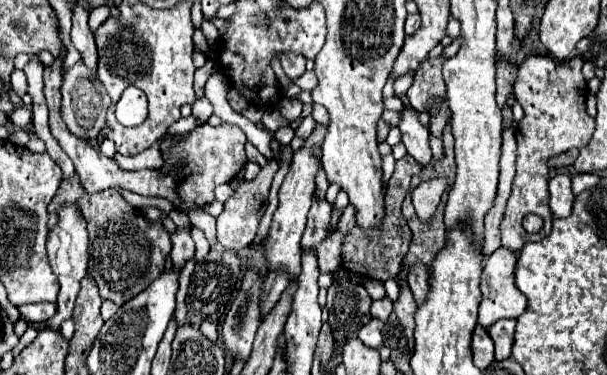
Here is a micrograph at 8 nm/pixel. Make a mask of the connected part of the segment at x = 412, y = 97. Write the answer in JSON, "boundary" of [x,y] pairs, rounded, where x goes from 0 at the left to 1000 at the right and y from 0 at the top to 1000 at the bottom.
{"boundary":[[[736,152],[700,157],[684,195],[684,216],[671,243],[674,275],[687,301],[707,301],[707,349],[713,365],[730,371],[730,344],[743,328],[743,291],[736,275],[736,232],[727,200],[727,179]]]}

